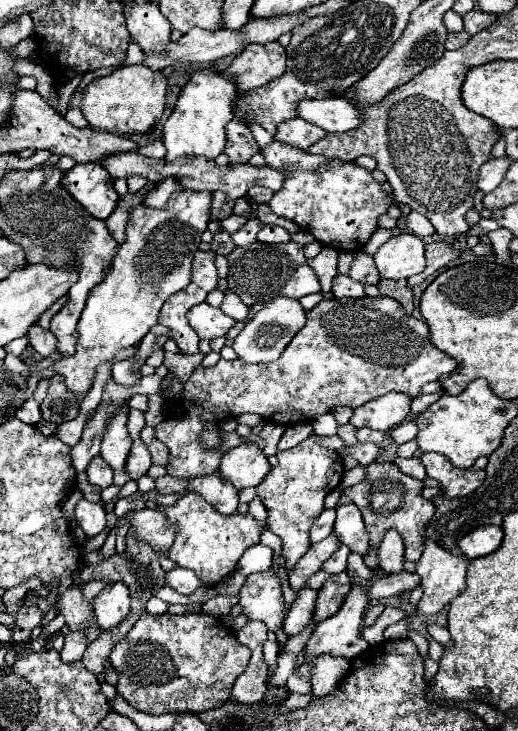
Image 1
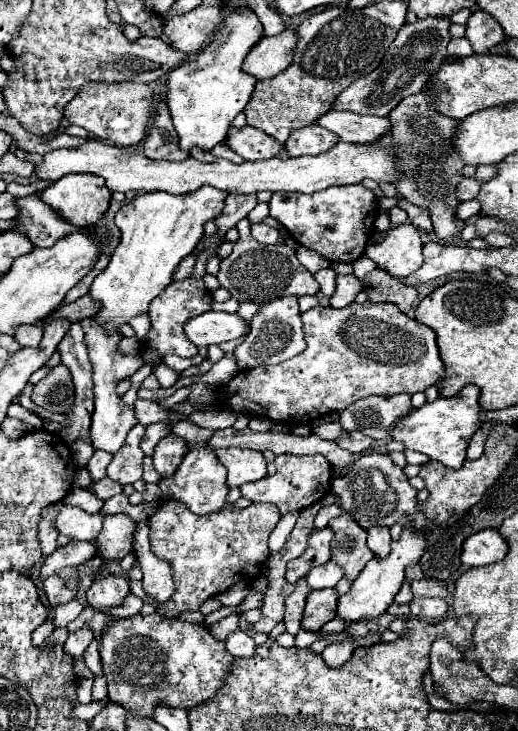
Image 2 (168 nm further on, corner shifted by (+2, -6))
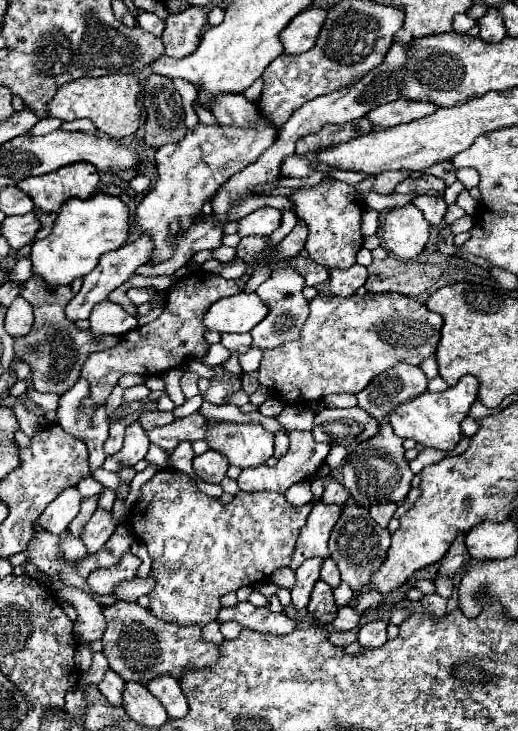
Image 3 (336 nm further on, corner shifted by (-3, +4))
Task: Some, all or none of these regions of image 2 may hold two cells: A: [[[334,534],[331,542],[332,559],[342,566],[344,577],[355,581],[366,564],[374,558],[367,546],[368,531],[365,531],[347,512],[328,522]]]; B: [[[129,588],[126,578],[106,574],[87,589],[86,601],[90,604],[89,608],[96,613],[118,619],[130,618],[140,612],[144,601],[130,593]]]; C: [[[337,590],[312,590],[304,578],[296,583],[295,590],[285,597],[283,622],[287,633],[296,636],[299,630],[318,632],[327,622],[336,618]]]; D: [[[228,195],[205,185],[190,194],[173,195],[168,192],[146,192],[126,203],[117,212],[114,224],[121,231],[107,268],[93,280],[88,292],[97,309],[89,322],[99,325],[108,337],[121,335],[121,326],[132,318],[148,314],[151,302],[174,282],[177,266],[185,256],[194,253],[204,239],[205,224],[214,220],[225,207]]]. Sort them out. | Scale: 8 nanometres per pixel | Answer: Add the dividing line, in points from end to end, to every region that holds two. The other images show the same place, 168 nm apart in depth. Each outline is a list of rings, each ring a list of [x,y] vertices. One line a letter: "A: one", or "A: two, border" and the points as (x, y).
A: one
B: two, border (130, 593), (119, 605), (102, 612)
C: two, border (312, 591), (306, 596), (300, 619), (301, 628)
D: one

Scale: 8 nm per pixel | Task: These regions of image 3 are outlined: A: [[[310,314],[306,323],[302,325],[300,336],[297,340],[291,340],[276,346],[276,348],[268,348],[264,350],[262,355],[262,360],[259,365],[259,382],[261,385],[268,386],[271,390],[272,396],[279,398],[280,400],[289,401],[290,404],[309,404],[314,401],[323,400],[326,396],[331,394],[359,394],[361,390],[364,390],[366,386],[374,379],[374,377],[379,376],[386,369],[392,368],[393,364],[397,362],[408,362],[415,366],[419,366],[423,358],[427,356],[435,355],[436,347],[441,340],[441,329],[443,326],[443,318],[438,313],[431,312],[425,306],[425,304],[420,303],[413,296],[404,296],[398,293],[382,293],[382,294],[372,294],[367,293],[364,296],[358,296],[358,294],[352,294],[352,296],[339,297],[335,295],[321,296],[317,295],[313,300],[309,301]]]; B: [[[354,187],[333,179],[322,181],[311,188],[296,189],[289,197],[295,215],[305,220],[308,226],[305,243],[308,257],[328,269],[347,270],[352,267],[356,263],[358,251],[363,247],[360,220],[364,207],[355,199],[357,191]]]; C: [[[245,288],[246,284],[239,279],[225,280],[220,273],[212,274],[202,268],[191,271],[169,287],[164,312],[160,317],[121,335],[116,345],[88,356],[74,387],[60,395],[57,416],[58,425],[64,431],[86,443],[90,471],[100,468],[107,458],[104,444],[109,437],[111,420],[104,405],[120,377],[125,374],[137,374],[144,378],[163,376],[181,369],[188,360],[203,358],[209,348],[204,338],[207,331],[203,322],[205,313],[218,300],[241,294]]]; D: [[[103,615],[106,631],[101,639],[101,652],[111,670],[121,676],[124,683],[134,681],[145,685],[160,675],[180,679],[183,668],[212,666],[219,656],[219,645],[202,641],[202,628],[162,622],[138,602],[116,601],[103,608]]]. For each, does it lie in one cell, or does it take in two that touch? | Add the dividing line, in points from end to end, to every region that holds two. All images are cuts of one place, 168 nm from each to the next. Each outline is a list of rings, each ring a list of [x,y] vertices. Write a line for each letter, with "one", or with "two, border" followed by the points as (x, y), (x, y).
A: one
B: one
C: two, border (79, 378), (87, 383), (87, 393), (80, 401), (79, 409), (90, 414), (103, 405)
D: one

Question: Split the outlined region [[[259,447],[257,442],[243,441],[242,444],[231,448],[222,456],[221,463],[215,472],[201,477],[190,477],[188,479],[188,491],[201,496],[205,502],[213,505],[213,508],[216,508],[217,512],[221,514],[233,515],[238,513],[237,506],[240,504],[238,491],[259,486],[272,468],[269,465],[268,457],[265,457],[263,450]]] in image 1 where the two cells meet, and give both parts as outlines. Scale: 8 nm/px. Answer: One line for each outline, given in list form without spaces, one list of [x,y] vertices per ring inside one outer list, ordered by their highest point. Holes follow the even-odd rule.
[[[243,441],[222,456],[218,470],[237,491],[259,486],[271,471],[268,457],[259,447],[257,442]]]
[[[220,470],[212,474],[205,474],[201,477],[190,477],[188,479],[188,491],[198,494],[205,502],[213,505],[217,512],[224,515],[238,513],[237,488],[233,484],[227,483]]]

